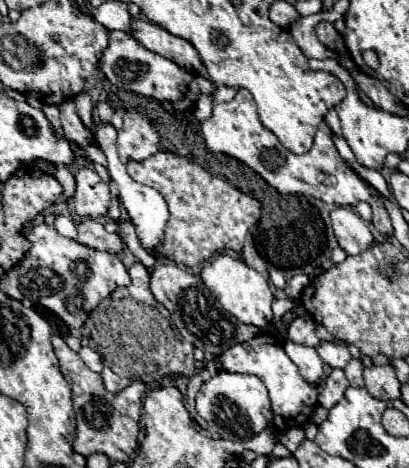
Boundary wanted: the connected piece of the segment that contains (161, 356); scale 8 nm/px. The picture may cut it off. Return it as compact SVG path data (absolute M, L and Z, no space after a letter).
M135 262L129 268L129 276L131 296L123 294L123 290L115 292L107 300L103 300L87 320L89 346L103 358L101 376L105 388L113 394L121 392L137 380L151 384L167 374L195 374L191 344L187 344L173 332L169 312L165 312L165 308L161 308L161 304L157 304L157 300L153 300L153 294L149 292L149 270L141 262Z

